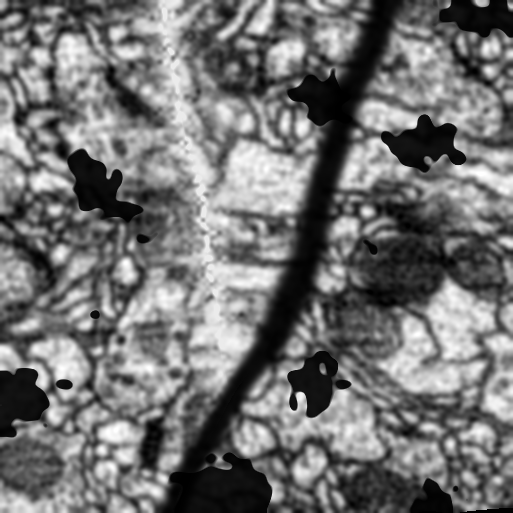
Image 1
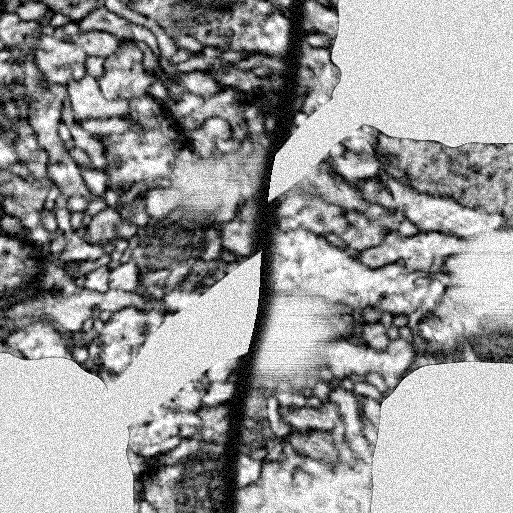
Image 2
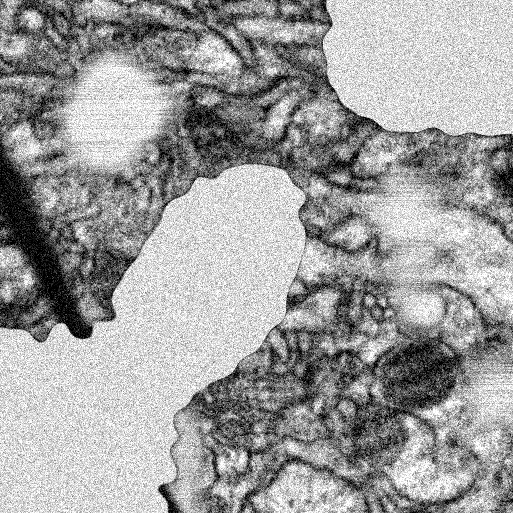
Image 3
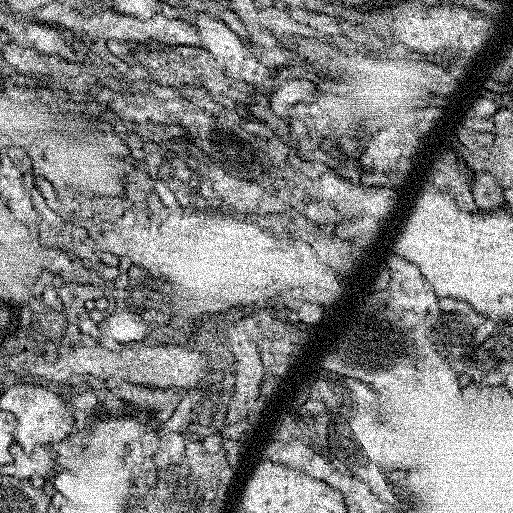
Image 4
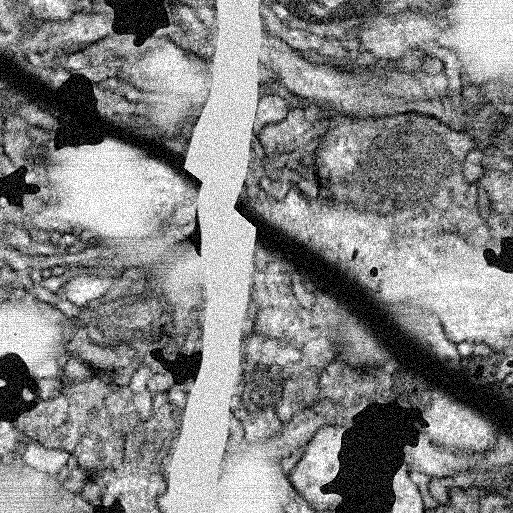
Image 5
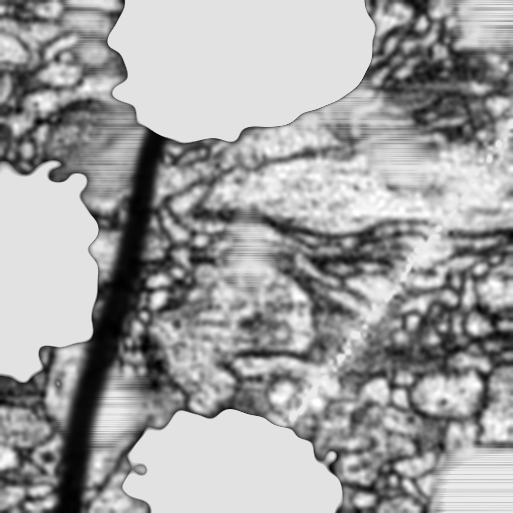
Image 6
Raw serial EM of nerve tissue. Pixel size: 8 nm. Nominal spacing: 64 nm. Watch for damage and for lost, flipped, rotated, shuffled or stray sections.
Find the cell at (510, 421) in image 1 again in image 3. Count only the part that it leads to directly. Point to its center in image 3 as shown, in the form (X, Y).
(480, 509)

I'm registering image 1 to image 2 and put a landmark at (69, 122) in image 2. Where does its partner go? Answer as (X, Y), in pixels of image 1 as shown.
(28, 117)

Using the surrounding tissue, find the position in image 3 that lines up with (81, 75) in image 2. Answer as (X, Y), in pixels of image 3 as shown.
(14, 118)

